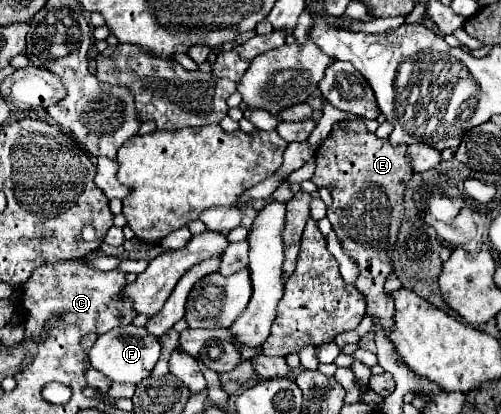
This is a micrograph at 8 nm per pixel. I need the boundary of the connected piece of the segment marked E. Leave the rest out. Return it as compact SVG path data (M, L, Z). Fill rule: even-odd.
M341 120L333 124L329 136L315 152L317 170L313 182L327 186L333 204L327 208L327 218L341 242L341 248L359 266L355 288L365 296L367 316L385 330L385 338L393 332L393 300L385 294L383 284L391 274L391 254L397 240L399 224L403 218L403 190L411 178L413 168L407 160L407 148L393 146L389 140L381 140L371 134L363 120Z

